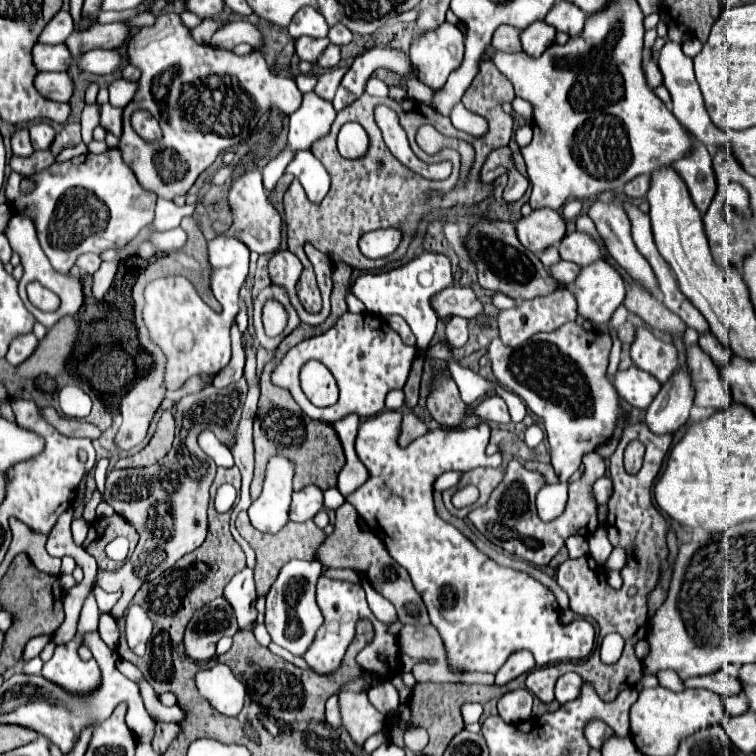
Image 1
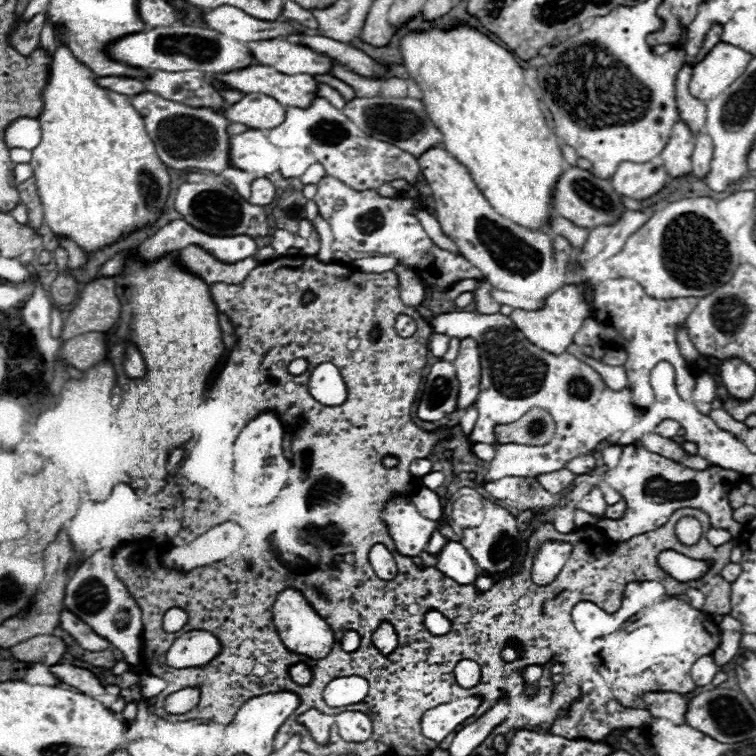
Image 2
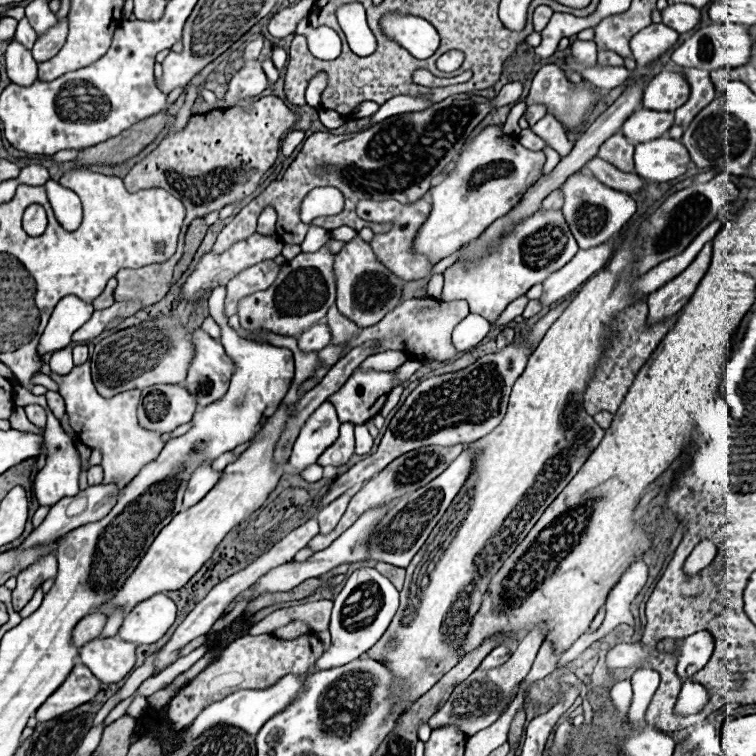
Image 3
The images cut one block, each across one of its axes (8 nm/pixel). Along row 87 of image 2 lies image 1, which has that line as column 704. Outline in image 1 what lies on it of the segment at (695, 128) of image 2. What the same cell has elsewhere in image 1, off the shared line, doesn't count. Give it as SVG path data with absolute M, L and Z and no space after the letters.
M718 670L708 676L698 676L698 678L688 678L686 688L706 688L712 692L718 692L722 698L728 698L732 694L740 694L744 684L738 678L728 676L724 670Z

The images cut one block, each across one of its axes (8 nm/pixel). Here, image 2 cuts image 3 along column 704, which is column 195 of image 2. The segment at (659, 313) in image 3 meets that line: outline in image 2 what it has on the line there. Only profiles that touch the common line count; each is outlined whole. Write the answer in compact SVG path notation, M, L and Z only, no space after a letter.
M196 244L184 248L184 252L180 252L180 260L192 274L202 276L208 284L214 284L214 282L240 284L246 280L250 270L254 270L258 266L258 260L254 256L244 258L236 264L224 264Z

